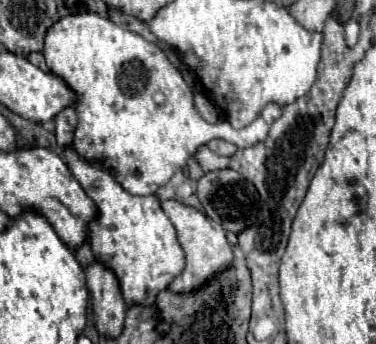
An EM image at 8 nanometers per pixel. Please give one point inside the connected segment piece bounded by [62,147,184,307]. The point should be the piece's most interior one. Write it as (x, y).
(132, 236)

